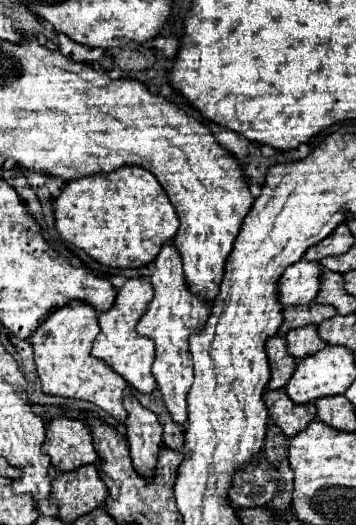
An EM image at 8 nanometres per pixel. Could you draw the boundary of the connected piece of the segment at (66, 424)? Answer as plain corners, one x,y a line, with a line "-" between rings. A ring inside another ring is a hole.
69,417
51,419
47,425
43,453
51,457
53,467
59,471
75,471
83,465
95,465
99,461
85,423

